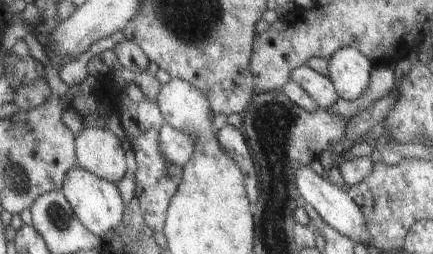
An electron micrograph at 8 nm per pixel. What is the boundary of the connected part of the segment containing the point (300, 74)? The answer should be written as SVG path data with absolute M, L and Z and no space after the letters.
M306 64L292 70L290 81L293 81L300 89L303 89L304 93L312 101L316 101L317 105L320 105L320 108L326 110L338 101L339 95L330 78L320 75L320 73L310 69Z

